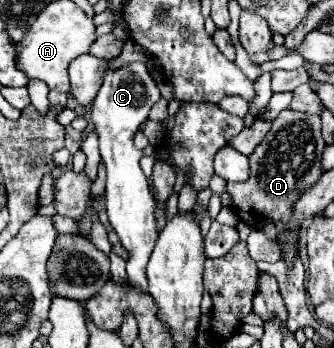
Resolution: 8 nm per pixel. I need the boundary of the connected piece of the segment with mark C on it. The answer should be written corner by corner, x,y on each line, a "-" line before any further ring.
103,58
105,70
103,70
103,82
101,88
91,102
91,120
95,124
95,132
99,134
99,150
101,158
107,166
107,216
115,232
119,234
121,244
129,252
127,258
127,276
129,286
137,288
141,292
147,292
147,260
157,240
155,230
155,200
151,196
151,188
147,184
147,178
143,170
139,168
141,150
133,146
133,136
137,134
139,126
147,120
151,106
161,98
157,82
151,78
147,66
143,62
129,62
121,68
113,68
111,64
117,58

